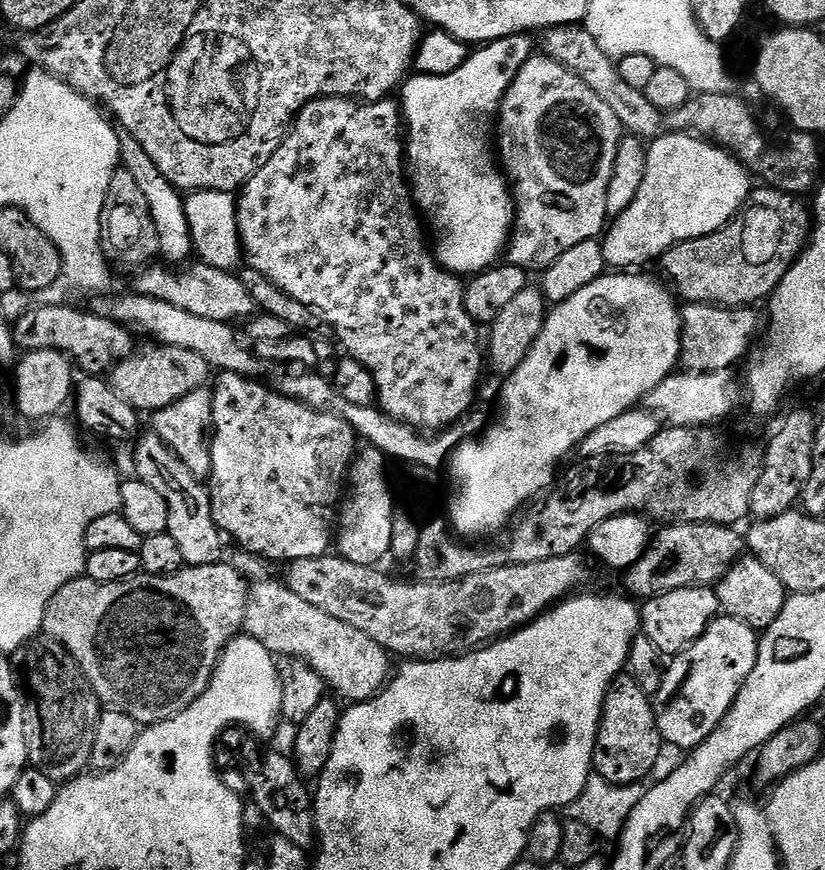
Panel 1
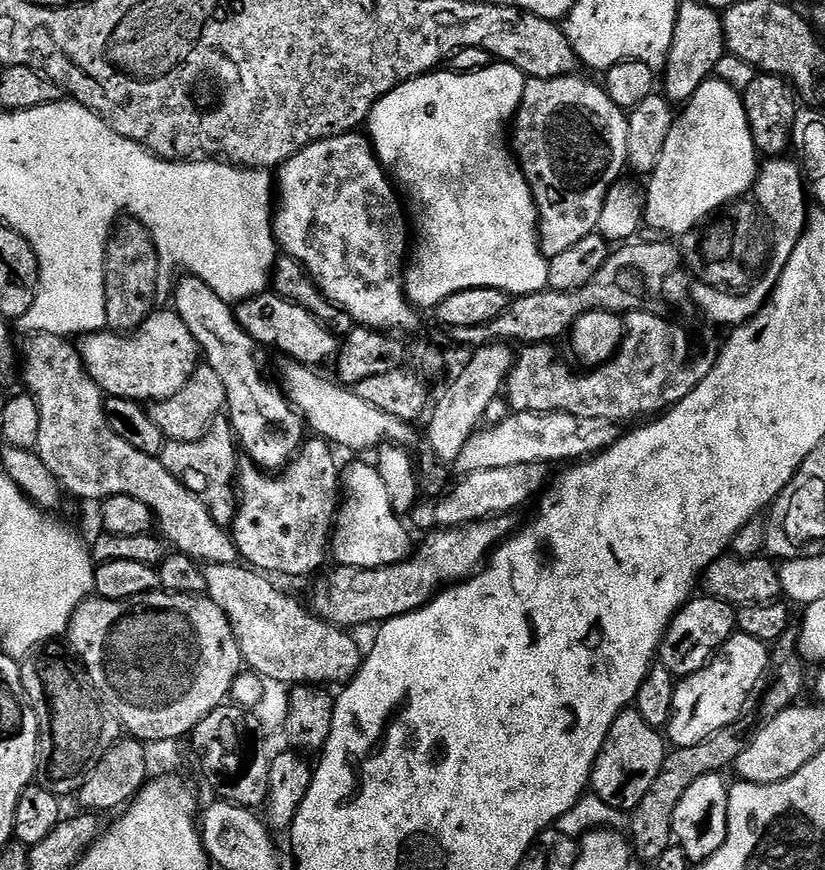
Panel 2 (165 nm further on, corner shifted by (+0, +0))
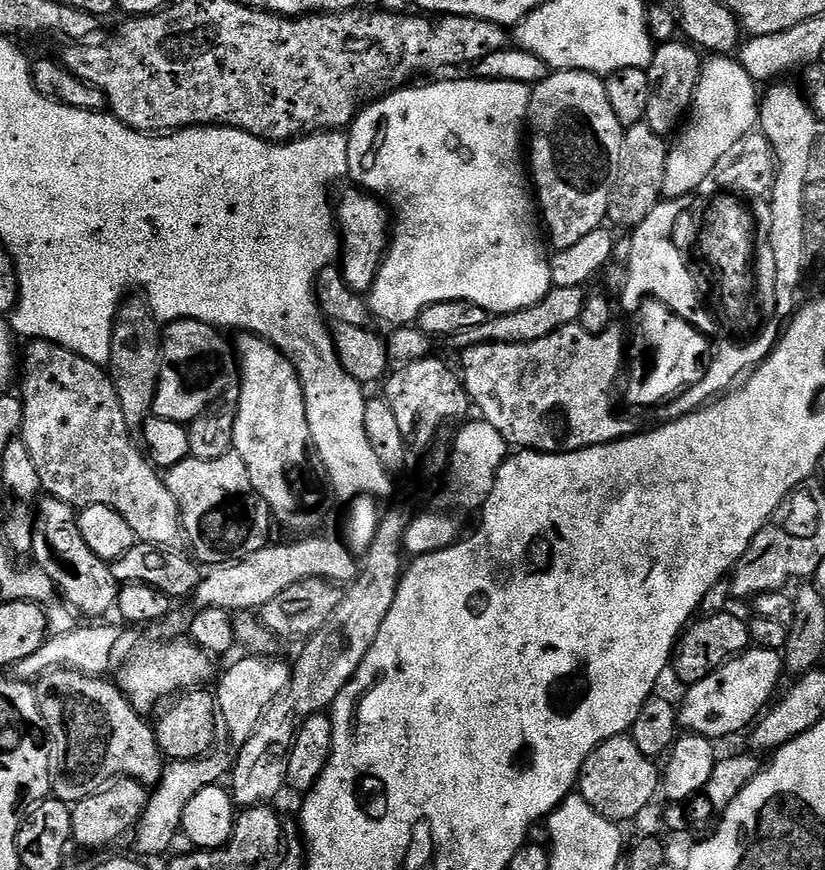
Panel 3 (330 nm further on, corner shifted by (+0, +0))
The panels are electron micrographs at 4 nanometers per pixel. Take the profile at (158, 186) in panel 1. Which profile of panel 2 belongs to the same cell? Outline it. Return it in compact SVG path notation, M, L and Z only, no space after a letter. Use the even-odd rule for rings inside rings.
M181 275L176 289L172 292L171 311L186 322L186 330L194 334L200 355L222 378L226 386L226 415L232 422L243 455L261 470L283 470L292 463L305 443L306 425L299 412L292 407L283 391L275 383L268 381L264 373L264 360L260 345L236 320L234 308L222 299L202 278Z

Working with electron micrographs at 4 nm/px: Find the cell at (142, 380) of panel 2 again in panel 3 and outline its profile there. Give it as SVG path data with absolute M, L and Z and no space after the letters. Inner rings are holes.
M174 320L166 328L166 347L162 352L162 367L160 378L156 385L156 397L152 403L153 413L162 418L170 418L182 425L189 425L211 408L225 392L237 383L238 365L234 355L234 348L220 336L211 324L203 324L201 320Z

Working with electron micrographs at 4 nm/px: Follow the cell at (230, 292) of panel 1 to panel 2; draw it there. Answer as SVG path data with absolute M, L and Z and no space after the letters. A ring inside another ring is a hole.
M265 290L259 296L241 300L235 305L236 320L246 330L261 349L277 348L281 357L297 360L299 364L321 366L333 359L339 352L341 341L330 330L326 330L308 310Z

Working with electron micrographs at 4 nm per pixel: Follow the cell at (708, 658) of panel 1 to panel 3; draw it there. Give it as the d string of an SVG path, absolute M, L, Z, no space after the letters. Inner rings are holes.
M749 647L732 660L727 660L718 670L714 670L702 682L691 685L684 696L684 701L678 704L678 724L685 733L693 736L732 736L744 727L755 725L758 717L773 703L777 695L776 687L780 684L780 675L785 675L786 669L780 652L765 648Z

